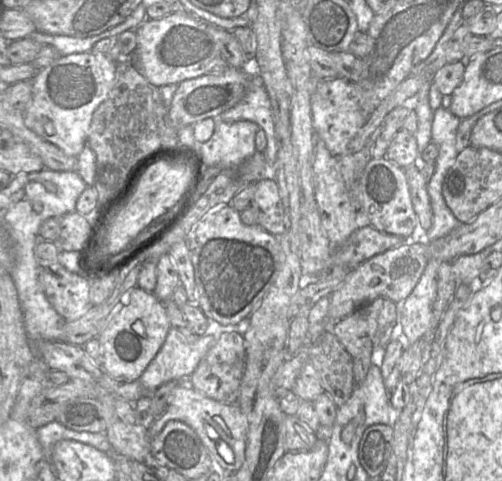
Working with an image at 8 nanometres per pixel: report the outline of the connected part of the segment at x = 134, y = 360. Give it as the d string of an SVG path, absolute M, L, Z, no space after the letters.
M135 286L98 336L104 357L104 370L118 380L139 380L162 347L169 329L164 303L153 292Z

